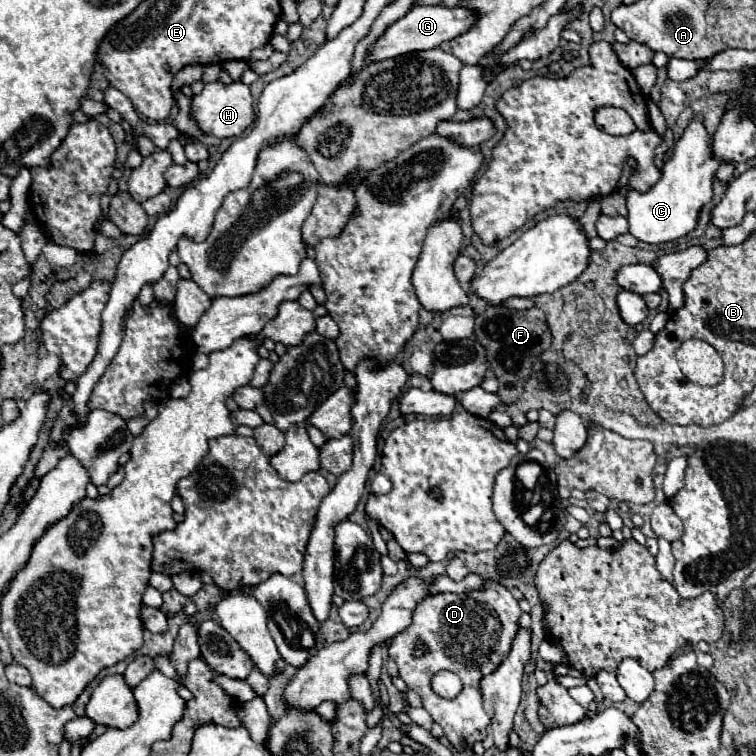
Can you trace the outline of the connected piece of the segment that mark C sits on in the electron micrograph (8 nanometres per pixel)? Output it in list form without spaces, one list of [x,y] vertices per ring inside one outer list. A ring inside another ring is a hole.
[[[696,118],[688,124],[682,138],[674,146],[674,156],[662,166],[662,178],[652,186],[650,192],[640,194],[628,192],[628,222],[630,234],[646,244],[664,244],[690,234],[696,224],[700,210],[712,200],[712,180],[718,170],[718,160],[712,156],[708,134],[702,122]]]

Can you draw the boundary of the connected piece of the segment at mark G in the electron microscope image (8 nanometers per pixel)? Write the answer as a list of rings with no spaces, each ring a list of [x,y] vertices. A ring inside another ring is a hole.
[[[442,4],[414,6],[414,10],[410,10],[410,14],[406,14],[398,22],[394,22],[394,26],[390,26],[390,30],[386,30],[386,34],[382,34],[382,38],[378,38],[378,46],[374,46],[374,60],[396,58],[396,56],[408,54],[408,52],[438,48],[442,42],[448,42],[448,40],[468,32],[470,28],[474,28],[476,20],[478,20],[478,14],[474,10],[462,8],[462,6],[456,6],[456,8],[446,8]]]

